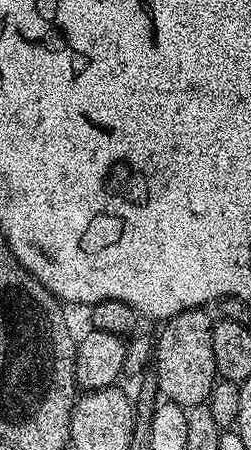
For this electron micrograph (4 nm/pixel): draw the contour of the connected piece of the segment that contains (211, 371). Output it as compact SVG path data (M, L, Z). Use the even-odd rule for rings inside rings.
M200 307L180 311L175 317L164 320L160 324L161 332L155 335L152 362L155 364L159 392L168 402L178 403L186 409L206 402L219 378L215 351L211 349L215 319L207 312Z

